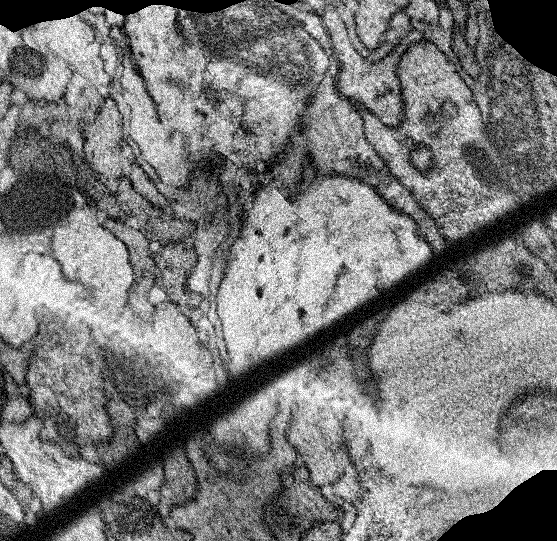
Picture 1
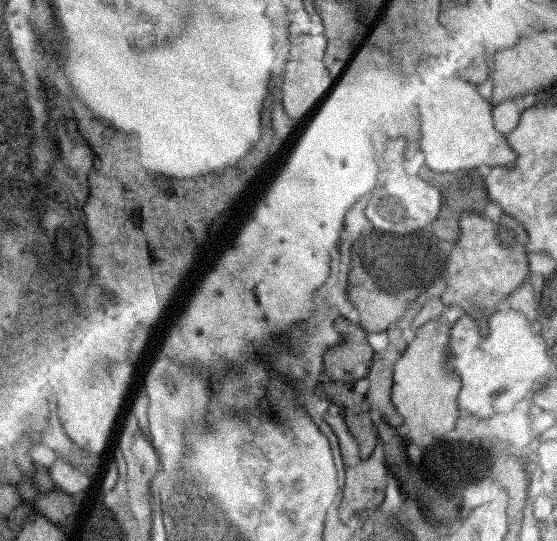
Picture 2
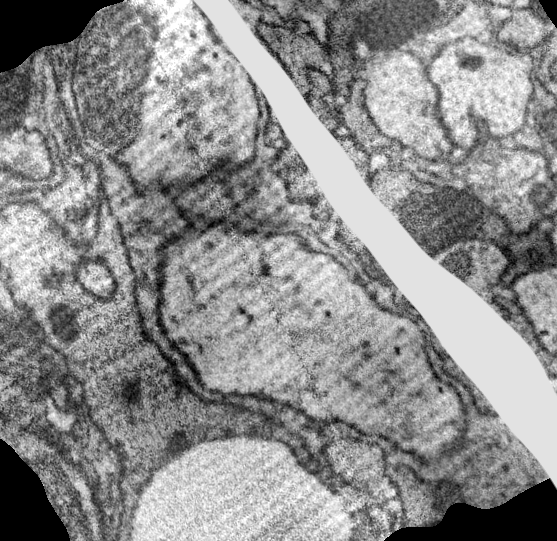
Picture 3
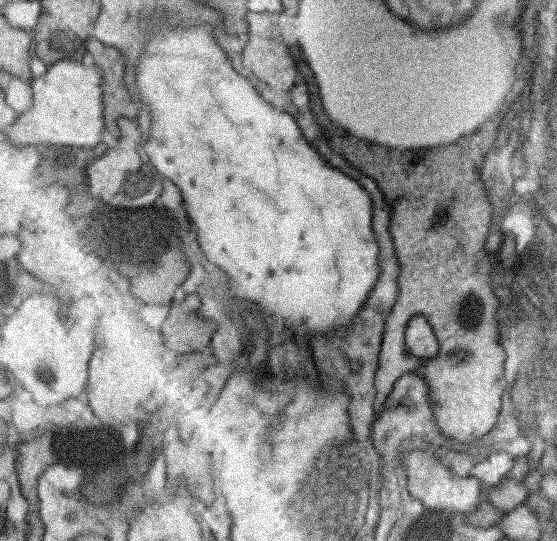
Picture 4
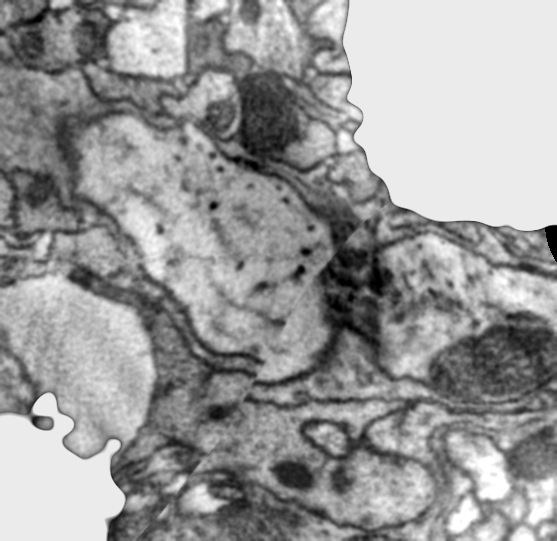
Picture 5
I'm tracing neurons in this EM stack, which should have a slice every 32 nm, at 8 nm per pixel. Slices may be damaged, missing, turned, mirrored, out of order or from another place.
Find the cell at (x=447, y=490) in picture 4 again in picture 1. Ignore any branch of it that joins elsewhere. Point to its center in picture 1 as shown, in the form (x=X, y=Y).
(x=376, y=7)

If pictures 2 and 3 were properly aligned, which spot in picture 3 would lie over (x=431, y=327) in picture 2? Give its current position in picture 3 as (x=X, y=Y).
(x=432, y=152)

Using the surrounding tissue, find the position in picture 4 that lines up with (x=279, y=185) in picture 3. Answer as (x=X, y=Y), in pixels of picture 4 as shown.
(x=217, y=343)

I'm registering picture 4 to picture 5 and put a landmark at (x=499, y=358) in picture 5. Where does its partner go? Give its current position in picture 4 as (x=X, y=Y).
(x=316, y=510)

